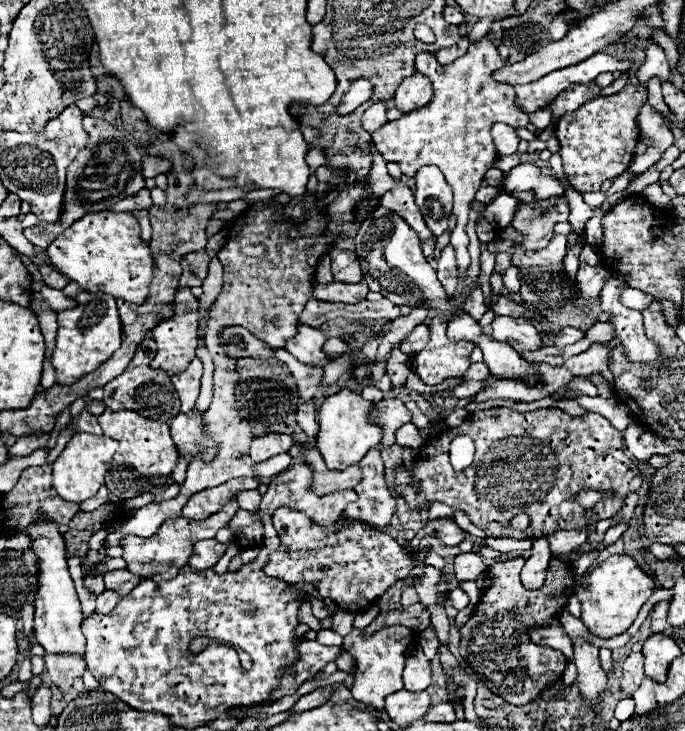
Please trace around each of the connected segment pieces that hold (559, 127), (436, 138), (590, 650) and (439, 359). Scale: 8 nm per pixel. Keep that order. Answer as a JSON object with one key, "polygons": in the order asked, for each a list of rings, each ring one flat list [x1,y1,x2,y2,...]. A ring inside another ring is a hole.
{"polygons":[[[629,84,619,94,598,96,597,100,591,100,571,112,571,116,563,114,557,120,555,132,561,144,559,154,563,158,563,170,569,176,569,184,577,192,597,192,605,180,617,178,629,168,639,140,637,116,645,102,647,88,643,84]],[[483,36,477,42,471,42,465,56,455,60,451,66,441,66,435,56,421,52,417,54,415,66,421,74,425,74,435,88,433,102,429,108,421,108,421,112,411,112,409,116,401,116,395,122,387,122,381,130,373,132,373,144,385,162,397,162,405,176,414,177,425,164,435,164,453,186,455,192,455,208,457,226,451,234,451,244,455,246,457,268,463,276,469,266,467,252,467,214,469,204,475,198,475,192,481,186,485,172,493,166,497,158,497,148,491,138,491,126,502,122,515,129,525,128,529,118,515,106,515,90,509,84,501,84,493,80,493,72,505,64,495,42,489,36]],[[583,636,575,638,573,644,575,644,573,662,579,670,577,686,579,686,581,694,585,696,585,702,595,704,595,700,599,700,603,696,605,686,607,686,605,670,599,664,599,648,593,646,591,642,587,642]],[[435,318,431,322,431,340,425,350,415,354,413,366,425,384,439,384,447,378,461,378,469,368,469,356,473,352,473,344,451,342,445,336,445,320]]]}

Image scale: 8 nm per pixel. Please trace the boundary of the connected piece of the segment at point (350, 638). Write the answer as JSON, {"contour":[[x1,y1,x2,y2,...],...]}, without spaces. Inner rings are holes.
{"contour":[[389,626,379,630,377,634,365,638,363,630,351,630,345,636,343,646,347,652,357,660,357,672,355,672,355,684,351,688,351,694,357,702,369,704,375,710,383,710,383,702,389,694,401,690,403,684,403,668,405,668,405,656,409,646,417,642,417,634,405,626]]}

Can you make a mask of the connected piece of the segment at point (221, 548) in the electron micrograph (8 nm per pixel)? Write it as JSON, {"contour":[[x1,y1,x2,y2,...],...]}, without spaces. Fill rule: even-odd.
{"contour":[[211,538,211,540,199,540,193,548,193,556,189,558,189,566,195,570,207,570,217,564,217,560,227,550,227,544]]}

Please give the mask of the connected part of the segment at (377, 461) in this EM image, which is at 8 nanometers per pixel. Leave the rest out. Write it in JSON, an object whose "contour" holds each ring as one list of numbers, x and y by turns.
{"contour":[[375,446,359,464,361,482,353,488,359,494,359,500,349,504,343,512,349,520,361,520,365,524,383,528,389,524,395,514,395,498,385,484,381,448]]}

